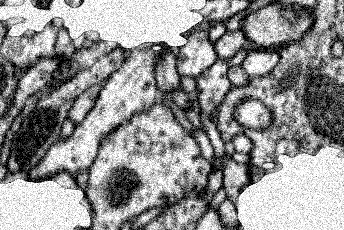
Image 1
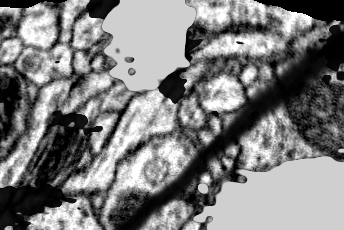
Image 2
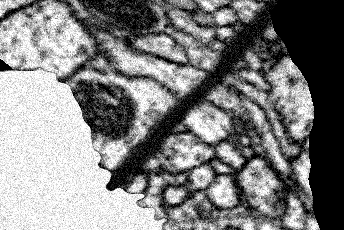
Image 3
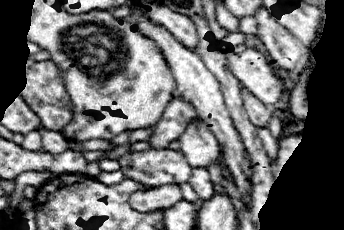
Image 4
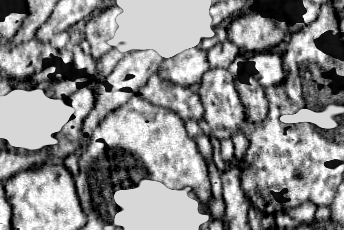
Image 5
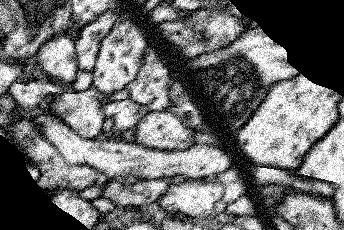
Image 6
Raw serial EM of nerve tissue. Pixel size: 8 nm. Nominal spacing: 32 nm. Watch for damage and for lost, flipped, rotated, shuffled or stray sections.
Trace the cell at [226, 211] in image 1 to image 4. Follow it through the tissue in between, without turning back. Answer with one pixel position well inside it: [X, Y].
[32, 143]

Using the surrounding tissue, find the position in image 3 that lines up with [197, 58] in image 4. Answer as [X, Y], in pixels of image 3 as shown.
[194, 67]

